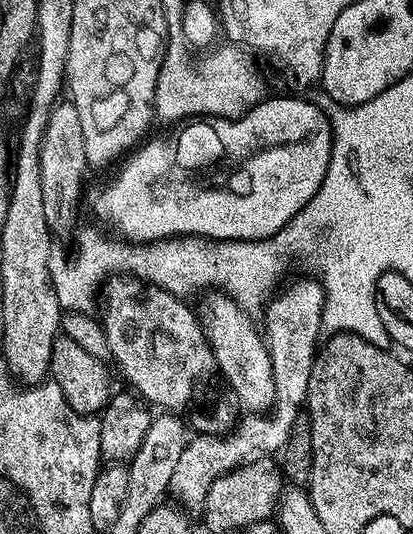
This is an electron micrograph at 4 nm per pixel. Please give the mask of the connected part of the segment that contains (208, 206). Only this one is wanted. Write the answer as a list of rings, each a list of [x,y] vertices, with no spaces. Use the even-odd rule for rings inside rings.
[[[274,97],[270,101],[270,105],[274,108],[274,113],[258,113],[259,111],[251,111],[249,113],[244,113],[240,117],[236,118],[228,118],[228,117],[200,117],[197,119],[187,120],[185,123],[179,124],[177,126],[178,133],[174,133],[171,137],[154,137],[151,136],[149,139],[151,141],[143,140],[141,144],[137,147],[130,150],[129,153],[126,154],[125,157],[121,158],[120,164],[117,166],[118,174],[115,175],[114,178],[111,179],[110,182],[107,183],[106,186],[103,187],[102,190],[99,191],[98,194],[94,197],[94,213],[99,217],[100,220],[103,221],[106,225],[111,225],[114,230],[117,231],[125,240],[131,243],[149,243],[152,241],[156,241],[159,239],[165,239],[168,237],[175,237],[181,235],[191,235],[191,236],[201,236],[208,237],[211,240],[233,240],[233,241],[263,241],[266,237],[273,237],[275,233],[277,233],[282,226],[284,226],[291,217],[299,212],[310,201],[311,195],[315,193],[318,189],[322,179],[327,171],[327,163],[330,161],[330,139],[331,139],[331,131],[330,131],[330,123],[327,117],[327,114],[324,112],[321,113],[320,110],[317,109],[316,106],[313,105],[310,101],[301,101],[298,97]]]

